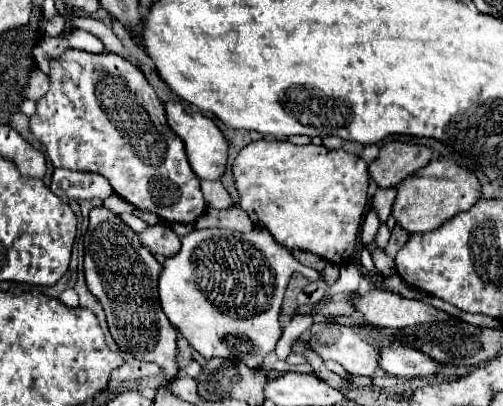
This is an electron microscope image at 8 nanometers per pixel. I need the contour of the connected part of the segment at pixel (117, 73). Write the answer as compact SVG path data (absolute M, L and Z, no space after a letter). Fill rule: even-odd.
M67 48L59 58L49 60L49 92L37 100L37 114L29 118L31 134L43 144L55 168L101 174L113 186L113 192L135 208L157 214L167 222L191 224L205 212L201 184L191 170L183 140L167 126L165 106L143 72L117 54L91 54Z

